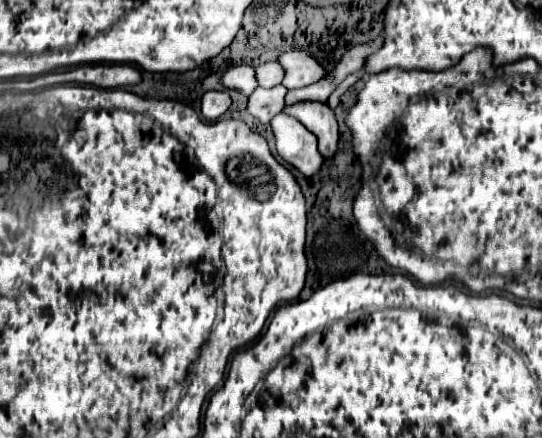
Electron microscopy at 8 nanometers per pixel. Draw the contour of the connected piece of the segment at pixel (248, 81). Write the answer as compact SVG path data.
M241 64L241 66L233 66L229 68L225 74L223 74L223 80L221 80L229 90L237 90L245 96L249 96L257 86L259 82L255 80L255 68L249 66L249 64Z

